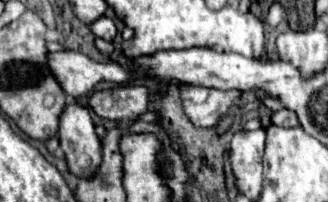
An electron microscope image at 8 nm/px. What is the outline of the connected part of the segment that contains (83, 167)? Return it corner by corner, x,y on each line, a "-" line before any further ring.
70,102
64,106
58,138
60,148
66,154
70,172
90,178
102,160
102,150
100,140
94,132
94,122
90,118
88,106
78,102

